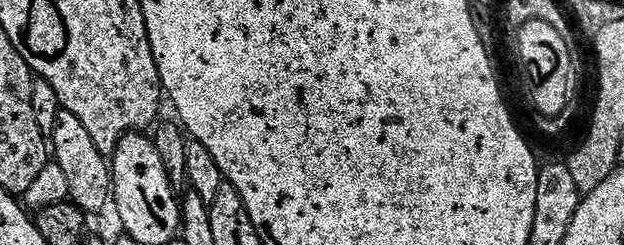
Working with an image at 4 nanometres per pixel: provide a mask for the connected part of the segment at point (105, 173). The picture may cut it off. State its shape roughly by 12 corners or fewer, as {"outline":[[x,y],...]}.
{"outline":[[57,113],[51,155],[83,212],[113,197],[110,160],[83,121]]}

